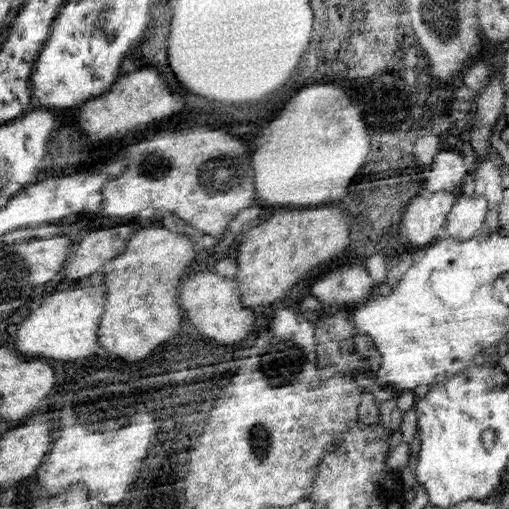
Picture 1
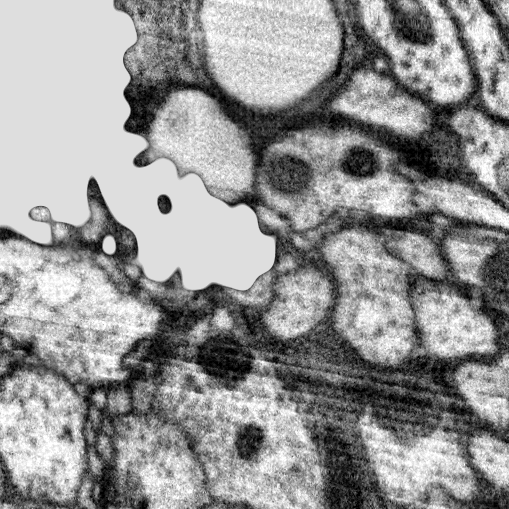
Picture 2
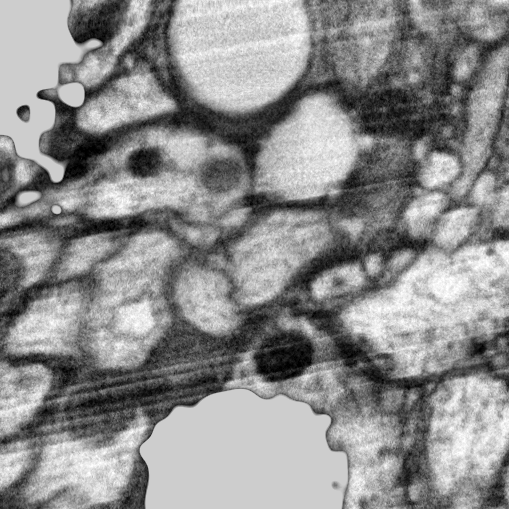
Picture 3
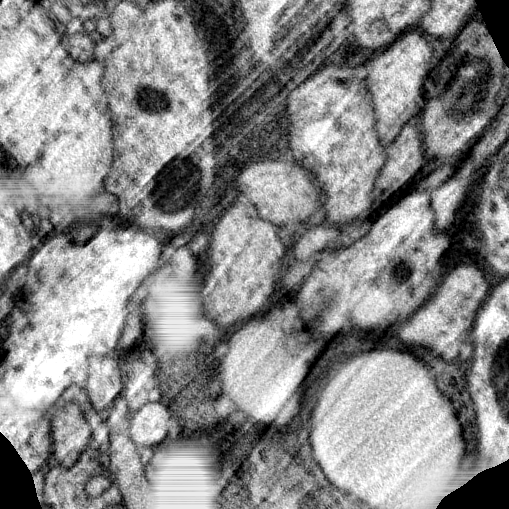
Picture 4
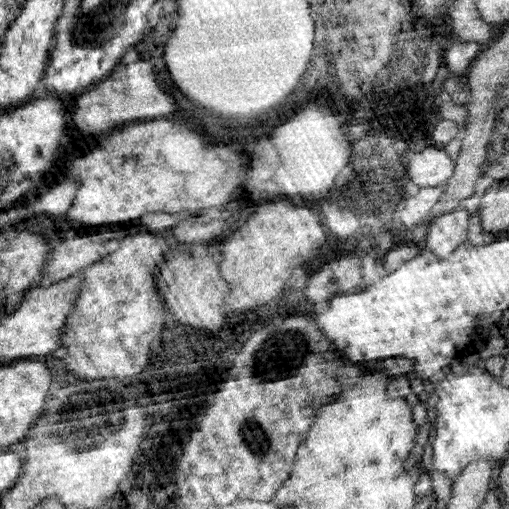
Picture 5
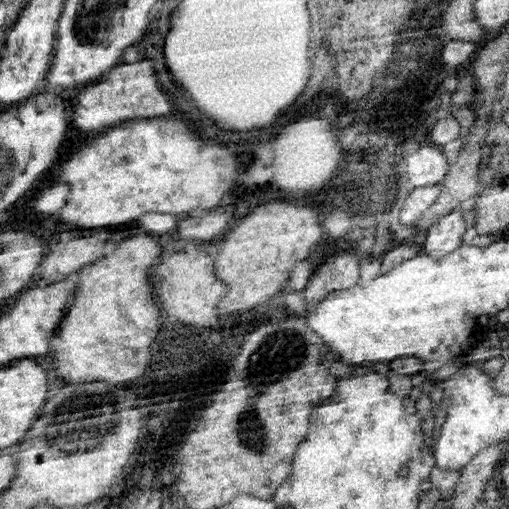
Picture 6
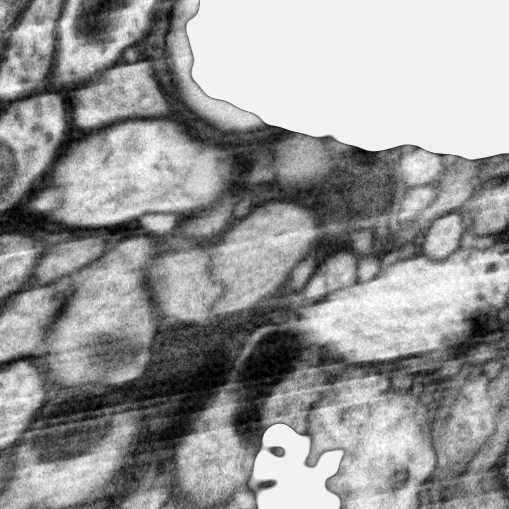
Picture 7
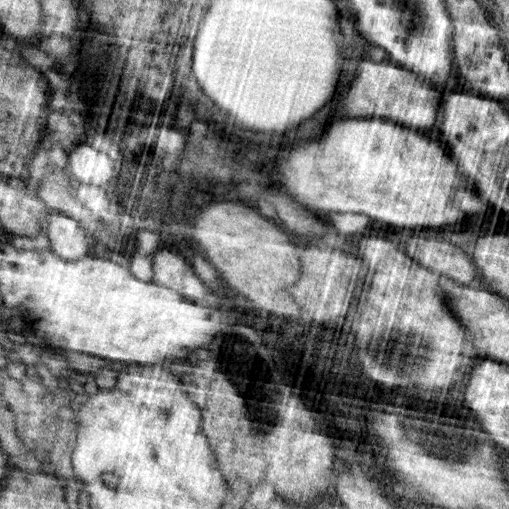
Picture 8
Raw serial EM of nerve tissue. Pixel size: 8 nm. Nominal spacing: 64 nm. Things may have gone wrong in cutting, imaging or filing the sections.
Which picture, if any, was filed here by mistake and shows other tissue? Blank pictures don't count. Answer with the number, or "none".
none

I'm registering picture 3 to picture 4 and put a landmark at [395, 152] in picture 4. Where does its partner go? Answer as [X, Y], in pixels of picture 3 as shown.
[81, 265]

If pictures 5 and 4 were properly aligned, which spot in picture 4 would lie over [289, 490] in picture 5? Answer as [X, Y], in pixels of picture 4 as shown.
[98, 75]

